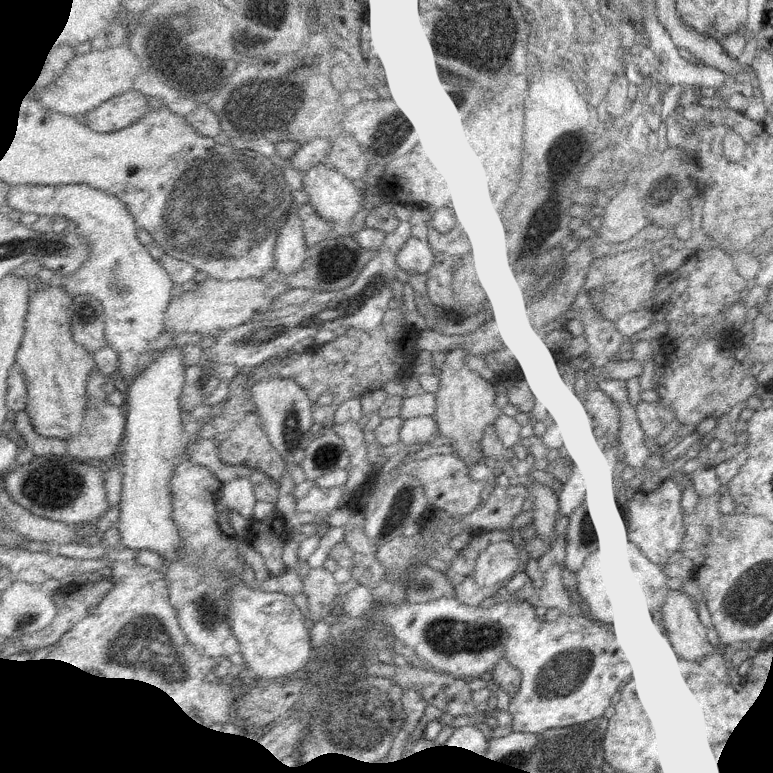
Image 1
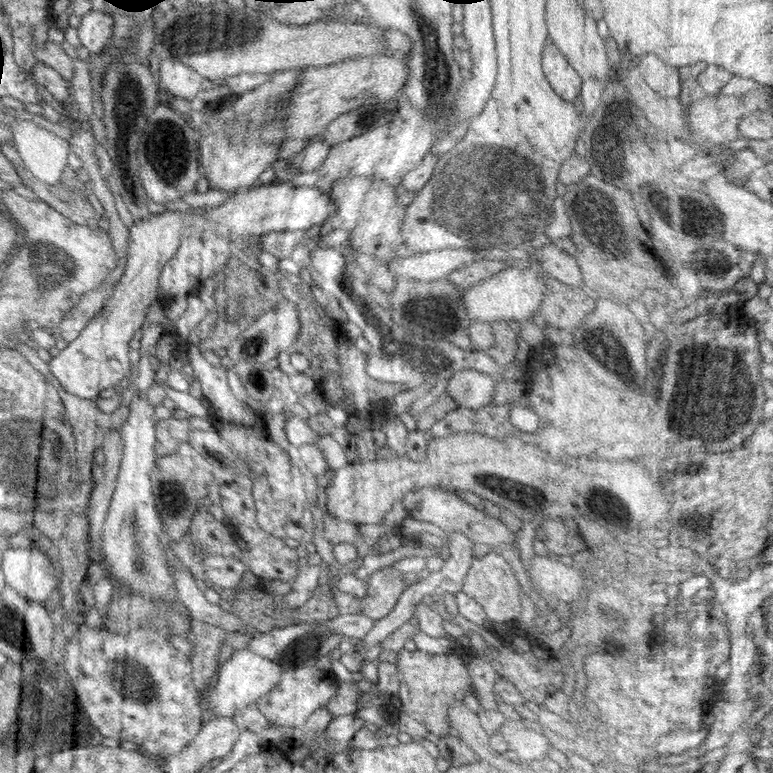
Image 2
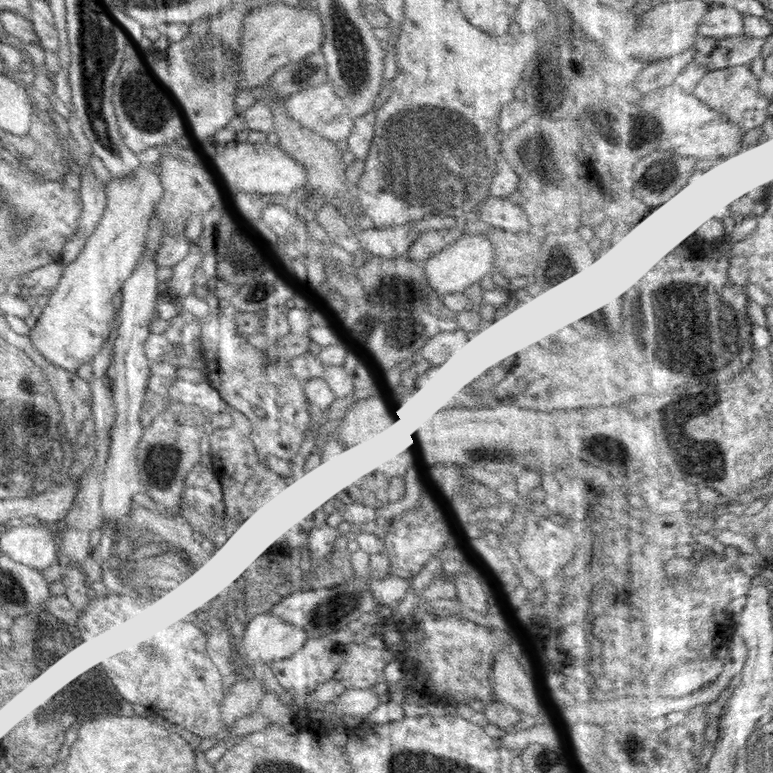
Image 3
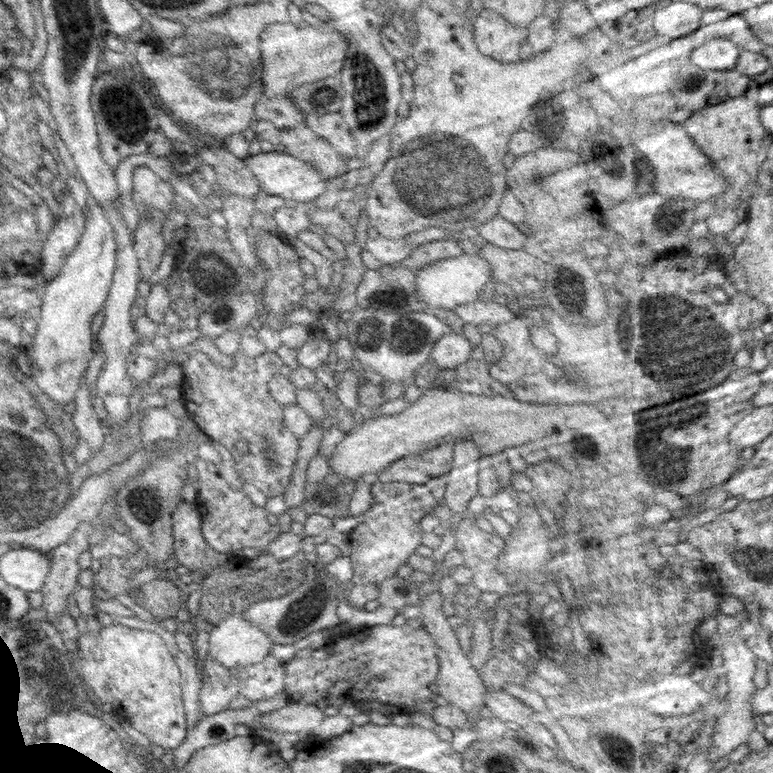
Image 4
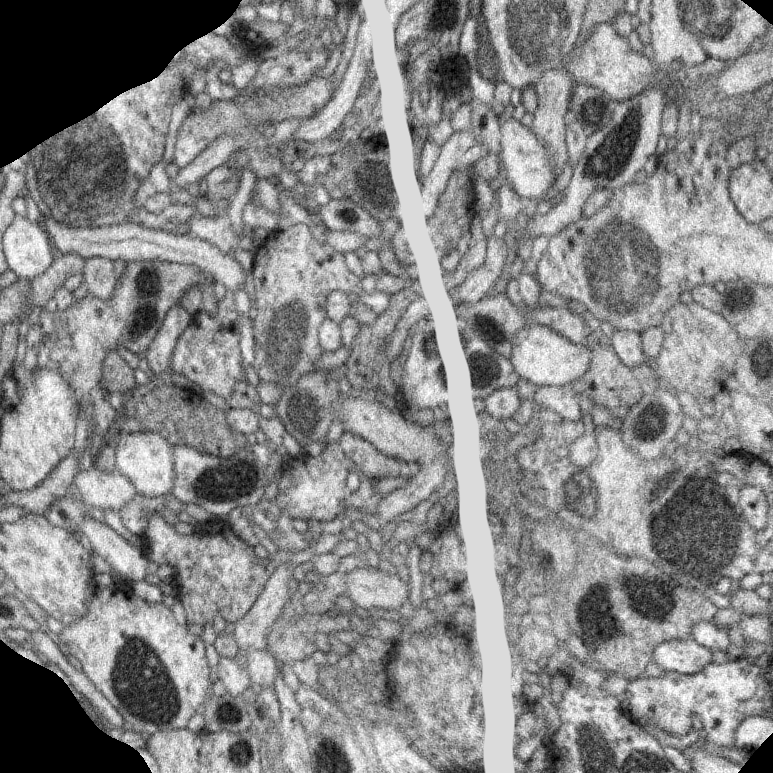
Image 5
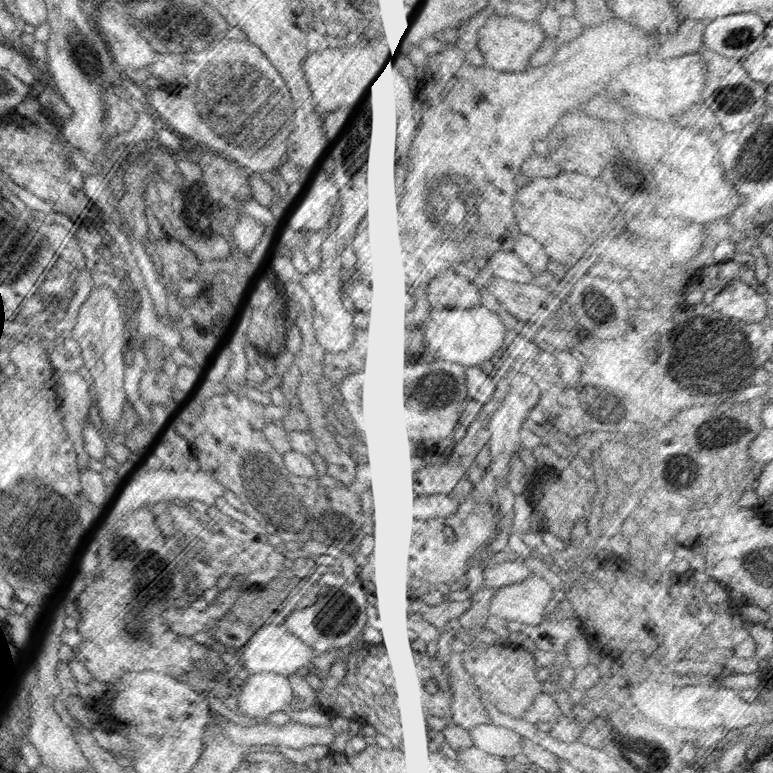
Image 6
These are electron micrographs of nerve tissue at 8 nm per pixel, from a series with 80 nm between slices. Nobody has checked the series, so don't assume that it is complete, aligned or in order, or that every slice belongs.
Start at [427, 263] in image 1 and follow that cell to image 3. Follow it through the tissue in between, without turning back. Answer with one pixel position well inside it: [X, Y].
[444, 349]

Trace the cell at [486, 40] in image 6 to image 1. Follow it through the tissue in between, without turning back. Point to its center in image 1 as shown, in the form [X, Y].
[115, 114]

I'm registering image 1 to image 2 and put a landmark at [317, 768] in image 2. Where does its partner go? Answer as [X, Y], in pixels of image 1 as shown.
[736, 529]

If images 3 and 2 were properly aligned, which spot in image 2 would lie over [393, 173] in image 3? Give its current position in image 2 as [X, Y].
[444, 204]

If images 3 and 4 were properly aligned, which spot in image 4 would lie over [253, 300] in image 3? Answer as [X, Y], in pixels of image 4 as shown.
[224, 322]

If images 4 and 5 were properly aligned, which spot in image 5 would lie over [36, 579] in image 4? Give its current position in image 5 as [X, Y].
[25, 267]

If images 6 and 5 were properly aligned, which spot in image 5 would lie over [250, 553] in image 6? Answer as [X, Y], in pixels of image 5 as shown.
[219, 364]

